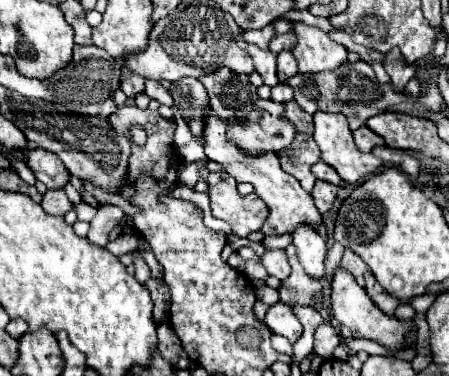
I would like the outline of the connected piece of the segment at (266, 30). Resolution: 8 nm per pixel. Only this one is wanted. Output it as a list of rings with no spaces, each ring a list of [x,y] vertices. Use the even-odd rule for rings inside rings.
[[[272,24],[264,26],[262,30],[248,30],[248,32],[244,32],[246,42],[252,42],[252,44],[256,44],[260,48],[268,48],[268,44],[270,44],[270,40],[274,36],[276,36],[276,30],[274,30]]]

